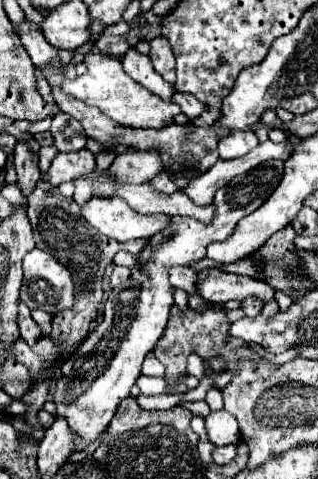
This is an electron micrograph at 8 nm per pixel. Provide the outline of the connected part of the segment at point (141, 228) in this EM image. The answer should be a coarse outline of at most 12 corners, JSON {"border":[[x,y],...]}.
{"border":[[91,198],[83,218],[127,242],[165,230],[169,216],[143,216],[115,198]]}

